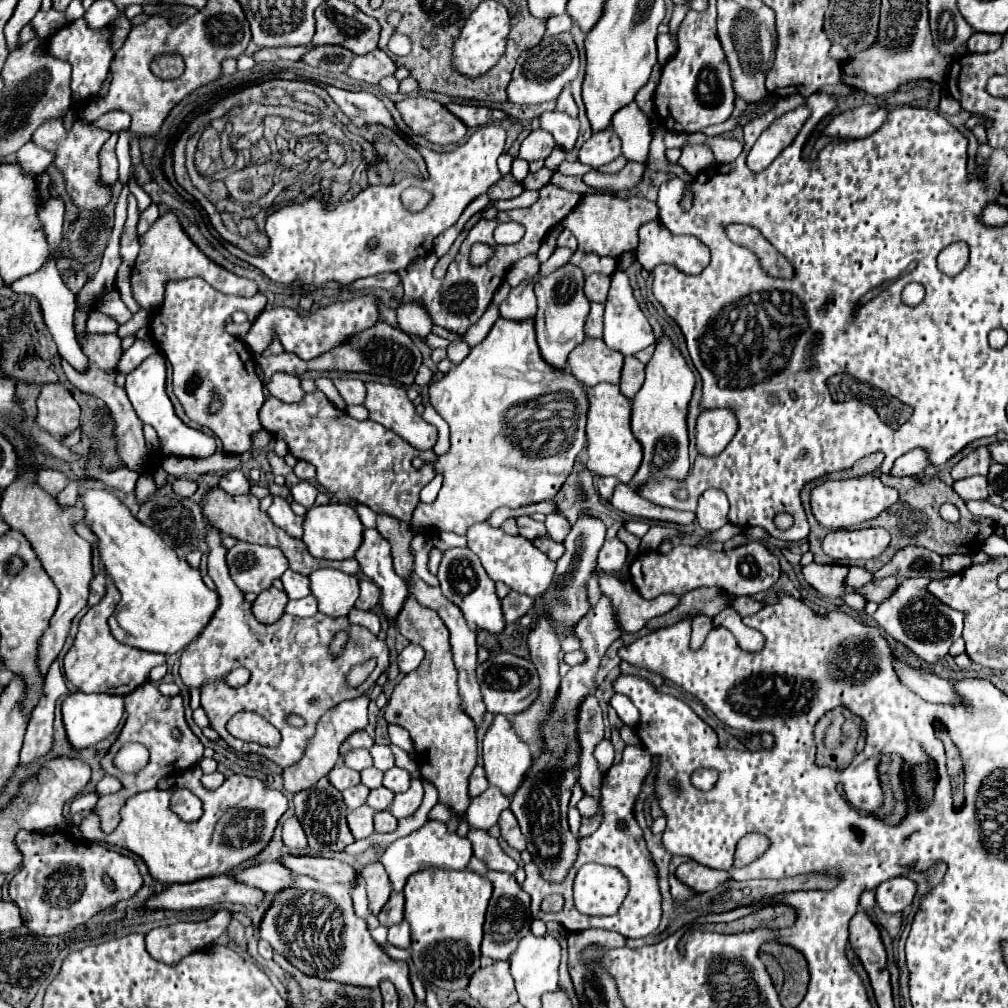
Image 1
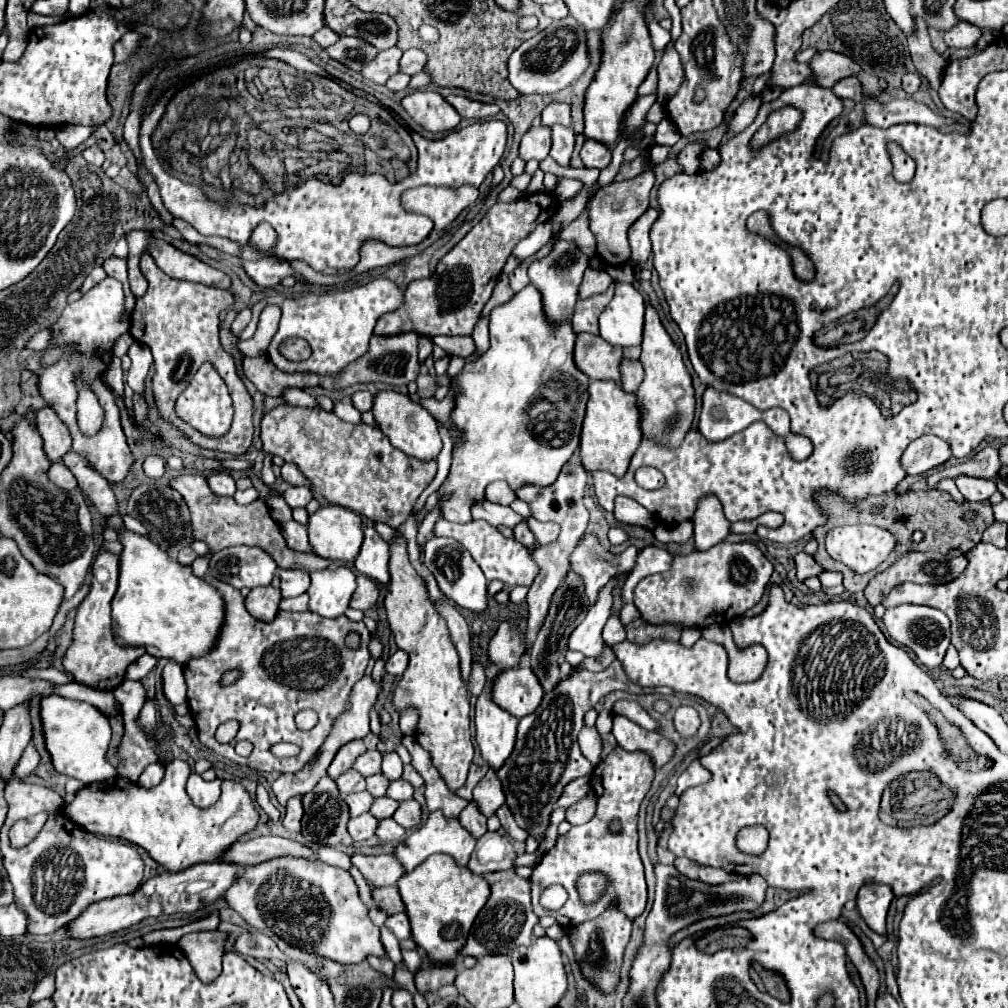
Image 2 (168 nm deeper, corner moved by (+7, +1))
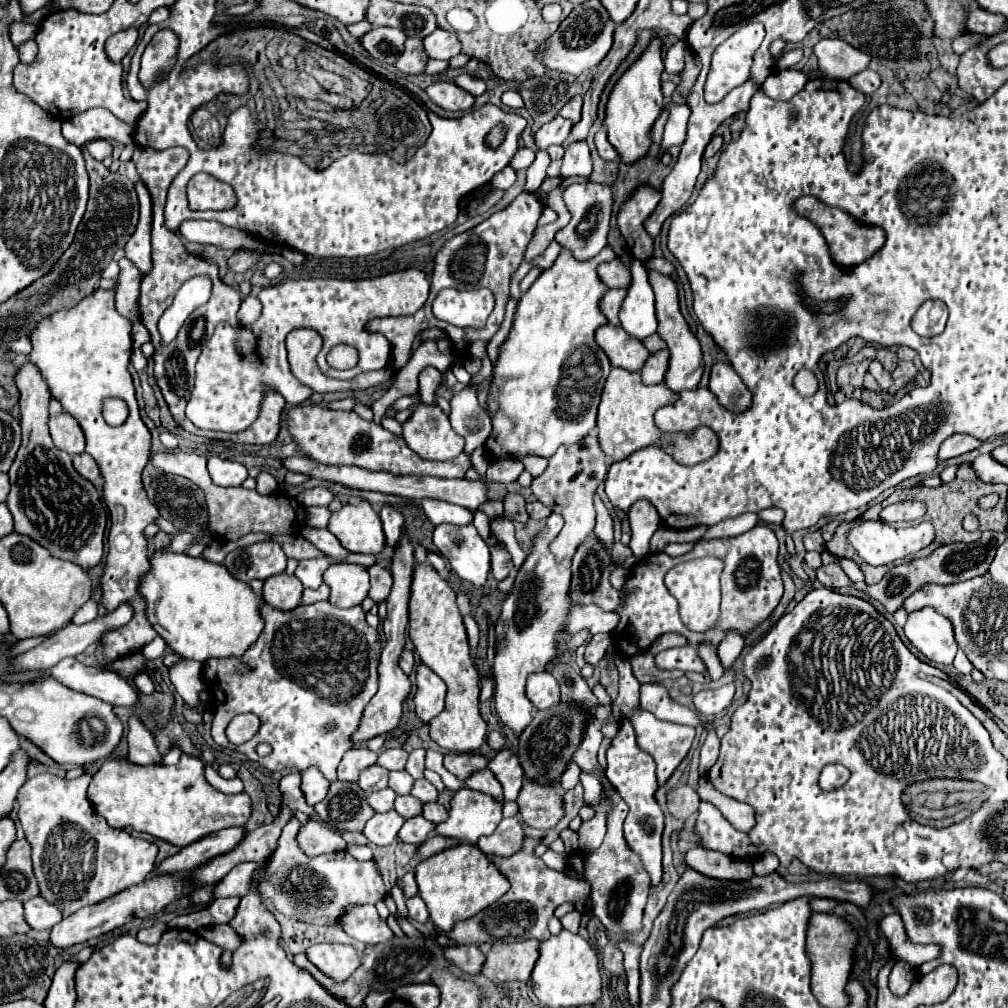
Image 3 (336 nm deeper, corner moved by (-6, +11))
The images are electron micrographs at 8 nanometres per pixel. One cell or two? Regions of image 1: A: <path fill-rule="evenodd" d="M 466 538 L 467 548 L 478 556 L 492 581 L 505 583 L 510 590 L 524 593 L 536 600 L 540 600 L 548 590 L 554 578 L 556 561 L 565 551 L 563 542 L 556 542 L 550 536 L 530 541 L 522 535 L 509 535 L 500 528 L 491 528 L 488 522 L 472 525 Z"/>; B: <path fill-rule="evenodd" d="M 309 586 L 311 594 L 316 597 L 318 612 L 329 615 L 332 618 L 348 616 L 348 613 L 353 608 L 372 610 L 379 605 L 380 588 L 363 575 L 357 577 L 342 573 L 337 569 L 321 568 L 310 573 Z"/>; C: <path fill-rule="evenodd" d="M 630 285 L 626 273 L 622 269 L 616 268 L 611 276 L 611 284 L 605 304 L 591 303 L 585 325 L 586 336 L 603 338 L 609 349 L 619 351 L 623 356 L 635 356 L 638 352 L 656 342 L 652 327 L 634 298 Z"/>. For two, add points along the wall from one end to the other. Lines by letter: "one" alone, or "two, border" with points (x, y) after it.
A: two, border (532, 541), (537, 548), (555, 562)
B: two, border (358, 577), (358, 595), (354, 602), (355, 607)
C: two, border (605, 304), (602, 313), (603, 337)

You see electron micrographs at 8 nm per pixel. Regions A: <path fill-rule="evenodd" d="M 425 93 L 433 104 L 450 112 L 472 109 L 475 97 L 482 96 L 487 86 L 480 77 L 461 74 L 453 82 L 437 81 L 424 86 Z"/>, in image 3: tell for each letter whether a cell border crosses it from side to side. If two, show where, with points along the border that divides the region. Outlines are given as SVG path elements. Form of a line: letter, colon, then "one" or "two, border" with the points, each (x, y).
A: two, border (453, 81), (465, 91), (475, 96)

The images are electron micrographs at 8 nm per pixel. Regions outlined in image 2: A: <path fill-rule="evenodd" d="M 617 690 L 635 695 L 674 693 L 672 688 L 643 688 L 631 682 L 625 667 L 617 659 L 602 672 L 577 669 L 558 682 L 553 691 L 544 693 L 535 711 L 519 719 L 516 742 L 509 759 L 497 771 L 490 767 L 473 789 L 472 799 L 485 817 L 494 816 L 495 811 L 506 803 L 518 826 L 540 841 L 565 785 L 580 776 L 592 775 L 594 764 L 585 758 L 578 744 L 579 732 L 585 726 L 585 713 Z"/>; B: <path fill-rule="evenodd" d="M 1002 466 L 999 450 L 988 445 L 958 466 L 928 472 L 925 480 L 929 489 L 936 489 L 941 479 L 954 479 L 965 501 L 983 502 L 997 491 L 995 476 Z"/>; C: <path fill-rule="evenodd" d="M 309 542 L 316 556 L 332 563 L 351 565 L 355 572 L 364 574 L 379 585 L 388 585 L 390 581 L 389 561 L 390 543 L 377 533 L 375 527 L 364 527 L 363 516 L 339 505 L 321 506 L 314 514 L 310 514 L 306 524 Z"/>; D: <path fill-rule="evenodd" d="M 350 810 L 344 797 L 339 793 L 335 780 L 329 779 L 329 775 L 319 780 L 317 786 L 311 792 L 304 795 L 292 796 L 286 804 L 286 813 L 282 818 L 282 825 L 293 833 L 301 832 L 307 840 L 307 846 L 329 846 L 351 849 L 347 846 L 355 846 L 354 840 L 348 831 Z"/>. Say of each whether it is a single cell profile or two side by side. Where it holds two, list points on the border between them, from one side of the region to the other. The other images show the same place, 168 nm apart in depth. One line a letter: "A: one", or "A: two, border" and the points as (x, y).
A: two, border (496, 771), (495, 773), (501, 784), (506, 802)
B: two, border (953, 478), (956, 475), (963, 474), (994, 479)
C: two, border (364, 527), (362, 543), (352, 564)
D: two, border (303, 795), (301, 798), (303, 815), (300, 820), (300, 831)

